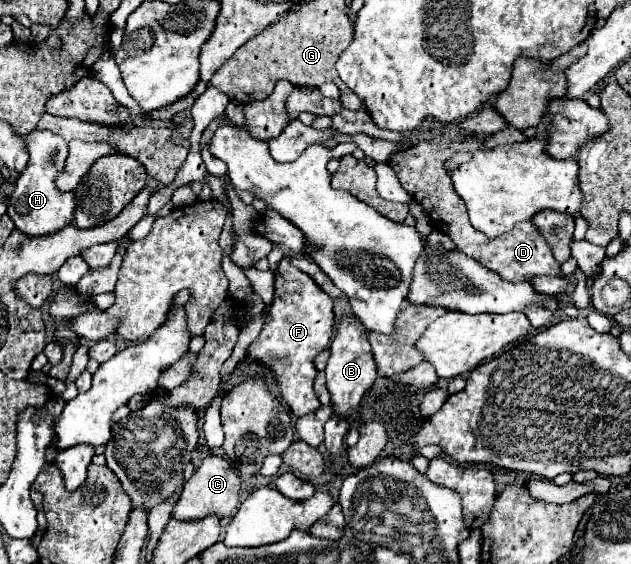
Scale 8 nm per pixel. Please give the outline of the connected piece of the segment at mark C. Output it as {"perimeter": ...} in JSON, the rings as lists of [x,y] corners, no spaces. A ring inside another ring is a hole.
{"perimeter":[[[208,454],[198,466],[196,474],[186,482],[180,500],[172,510],[172,516],[176,520],[198,520],[208,514],[218,514],[220,518],[226,518],[234,514],[234,510],[238,508],[240,488],[242,488],[242,478],[238,476],[236,468],[230,466],[230,460],[218,454]]]}

